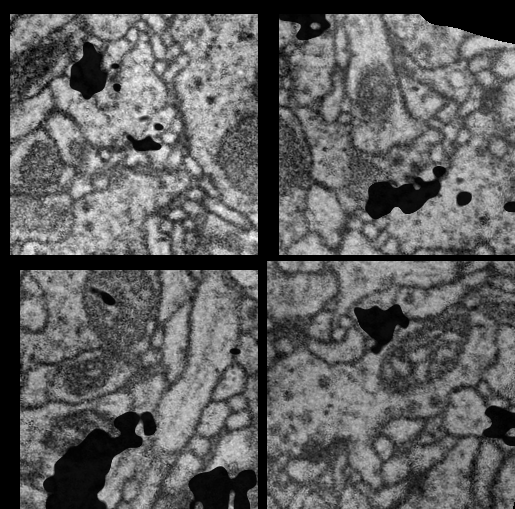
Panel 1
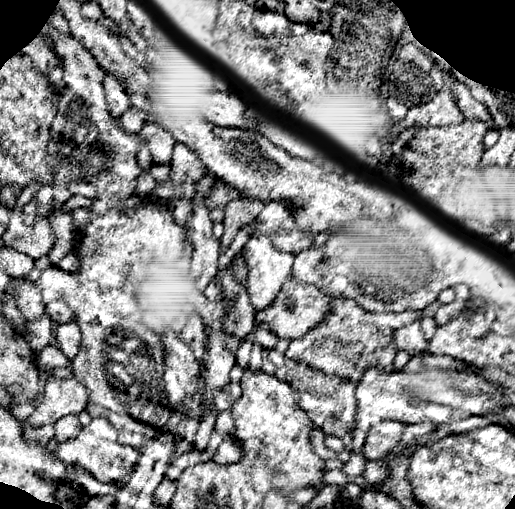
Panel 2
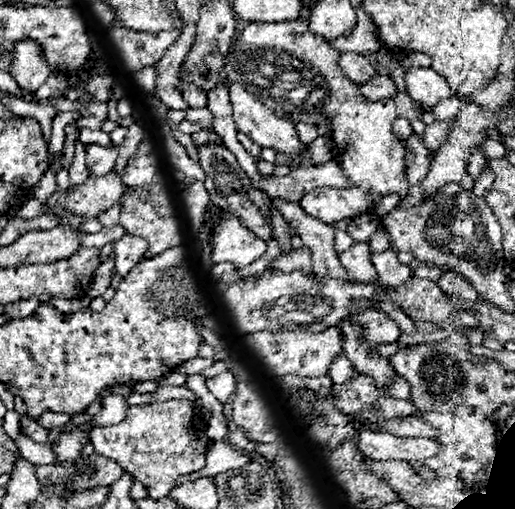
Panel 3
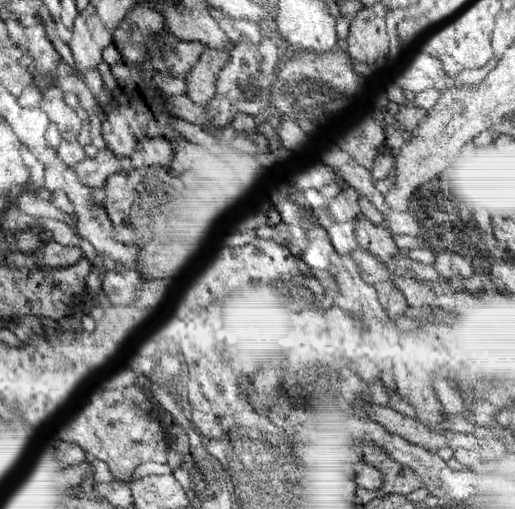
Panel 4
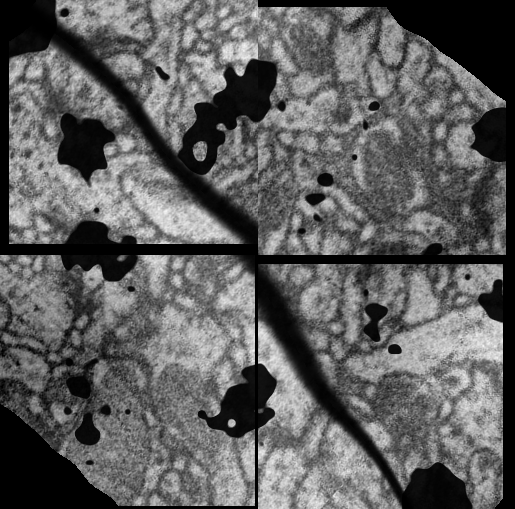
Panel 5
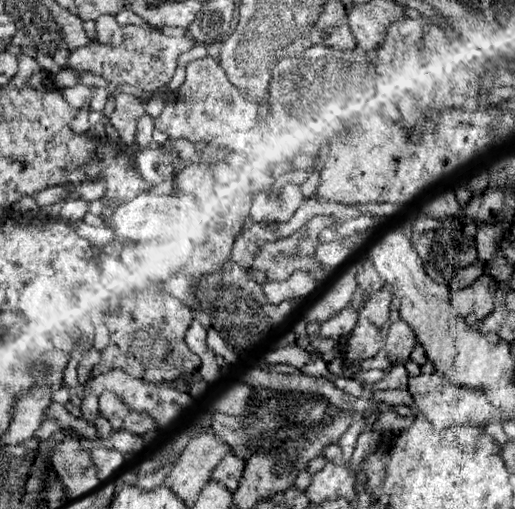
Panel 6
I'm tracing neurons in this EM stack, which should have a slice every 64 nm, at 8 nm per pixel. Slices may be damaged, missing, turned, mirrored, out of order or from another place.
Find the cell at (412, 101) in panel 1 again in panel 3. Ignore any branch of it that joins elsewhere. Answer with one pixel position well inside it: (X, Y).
(99, 161)

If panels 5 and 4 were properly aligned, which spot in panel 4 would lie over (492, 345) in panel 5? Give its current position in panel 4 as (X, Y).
(476, 122)

